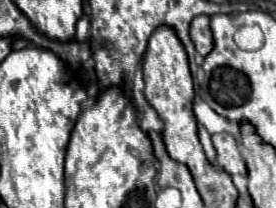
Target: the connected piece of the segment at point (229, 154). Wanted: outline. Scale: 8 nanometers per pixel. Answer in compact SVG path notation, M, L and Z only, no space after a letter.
M216 133L216 135L212 135L212 143L218 153L216 161L226 173L230 173L230 175L246 173L246 165L240 159L236 137L232 137L230 133Z

